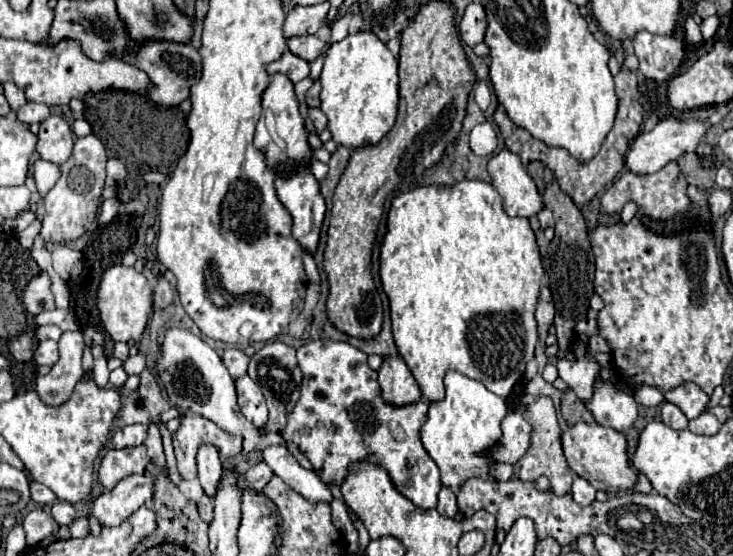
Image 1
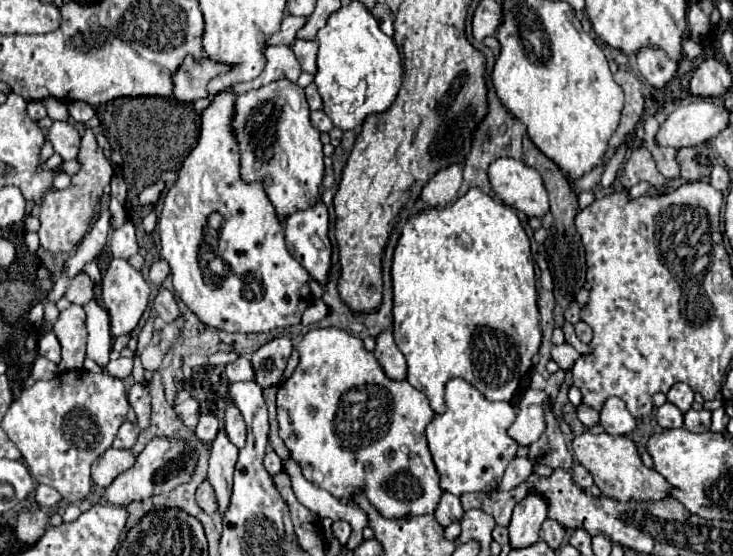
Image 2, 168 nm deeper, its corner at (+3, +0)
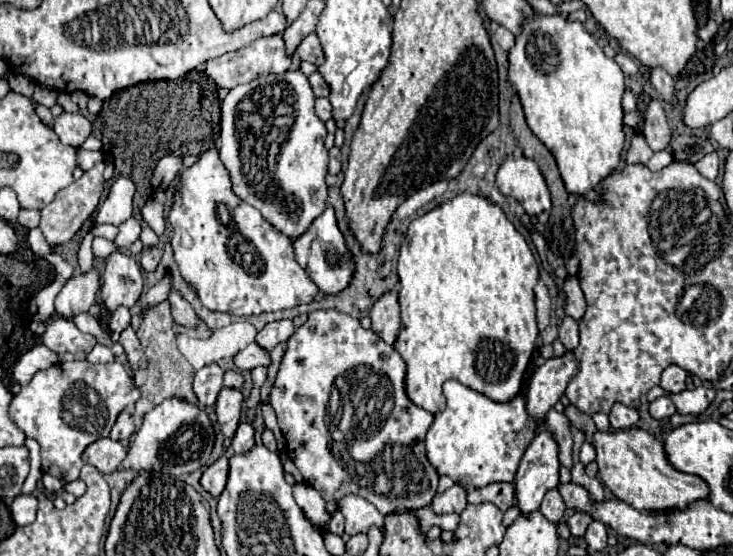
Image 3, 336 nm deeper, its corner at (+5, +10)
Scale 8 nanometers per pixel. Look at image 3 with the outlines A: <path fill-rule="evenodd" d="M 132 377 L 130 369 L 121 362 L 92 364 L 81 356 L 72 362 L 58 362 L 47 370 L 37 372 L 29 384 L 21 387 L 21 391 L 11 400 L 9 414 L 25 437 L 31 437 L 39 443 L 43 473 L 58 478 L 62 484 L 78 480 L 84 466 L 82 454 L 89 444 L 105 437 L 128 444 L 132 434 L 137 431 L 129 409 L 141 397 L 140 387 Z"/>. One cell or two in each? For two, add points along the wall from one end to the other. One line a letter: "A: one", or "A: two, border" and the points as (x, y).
A: two, border (128, 409), (125, 408), (117, 416), (110, 428), (108, 437)

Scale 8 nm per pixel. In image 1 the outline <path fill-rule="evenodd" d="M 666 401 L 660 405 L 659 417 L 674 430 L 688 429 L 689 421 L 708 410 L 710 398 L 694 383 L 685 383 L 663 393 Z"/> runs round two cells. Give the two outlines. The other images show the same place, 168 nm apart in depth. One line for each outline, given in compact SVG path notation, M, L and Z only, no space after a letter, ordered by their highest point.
M685 383L663 393L667 402L671 402L684 412L688 420L698 418L708 410L710 398L694 383Z
M663 401L659 408L659 411L661 410L662 415L659 414L659 417L666 426L674 428L674 430L688 429L689 420L678 406L671 404L671 402Z

